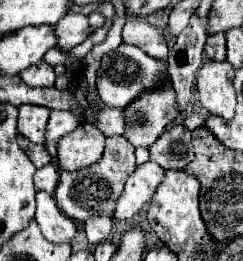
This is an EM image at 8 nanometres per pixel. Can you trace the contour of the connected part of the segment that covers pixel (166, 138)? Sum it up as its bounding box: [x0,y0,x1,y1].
[148,124,194,170]

